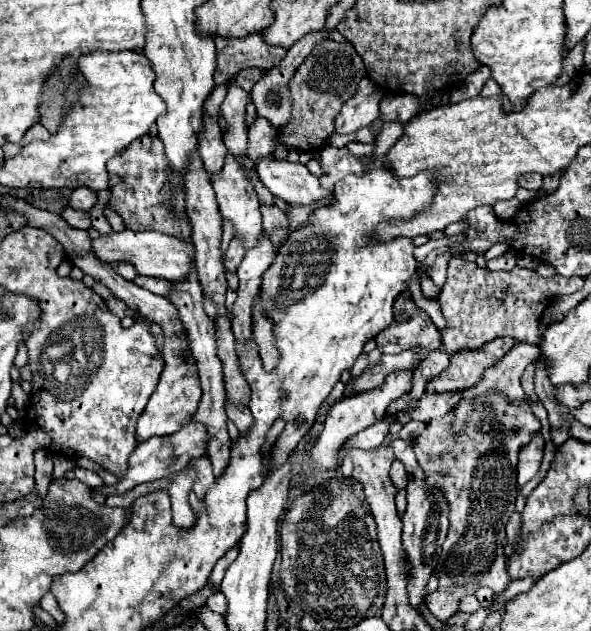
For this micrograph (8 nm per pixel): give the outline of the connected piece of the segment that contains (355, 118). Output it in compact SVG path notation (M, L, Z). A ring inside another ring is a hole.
M363 78L359 84L359 90L355 96L343 106L335 120L335 130L337 134L351 134L361 126L369 126L379 118L379 102L383 94L381 90L369 80Z

